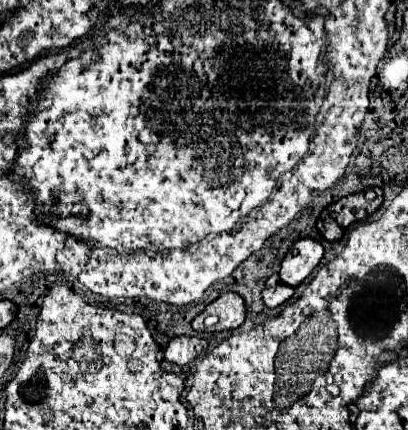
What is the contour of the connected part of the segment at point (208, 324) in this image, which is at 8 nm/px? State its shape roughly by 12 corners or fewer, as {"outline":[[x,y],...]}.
{"outline":[[220,294],[192,320],[196,332],[238,328],[244,300]]}

